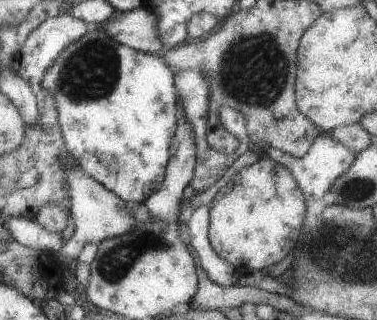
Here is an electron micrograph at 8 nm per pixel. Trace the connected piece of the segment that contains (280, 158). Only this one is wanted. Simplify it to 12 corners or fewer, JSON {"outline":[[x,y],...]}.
{"outline":[[331,135],[306,156],[263,150],[293,171],[308,199],[325,199],[357,159]]}

